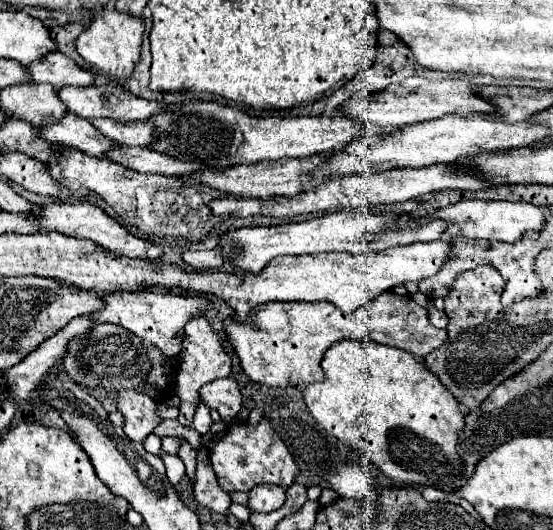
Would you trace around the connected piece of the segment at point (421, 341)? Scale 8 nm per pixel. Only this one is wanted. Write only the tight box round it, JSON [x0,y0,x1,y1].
[224,302,446,388]

